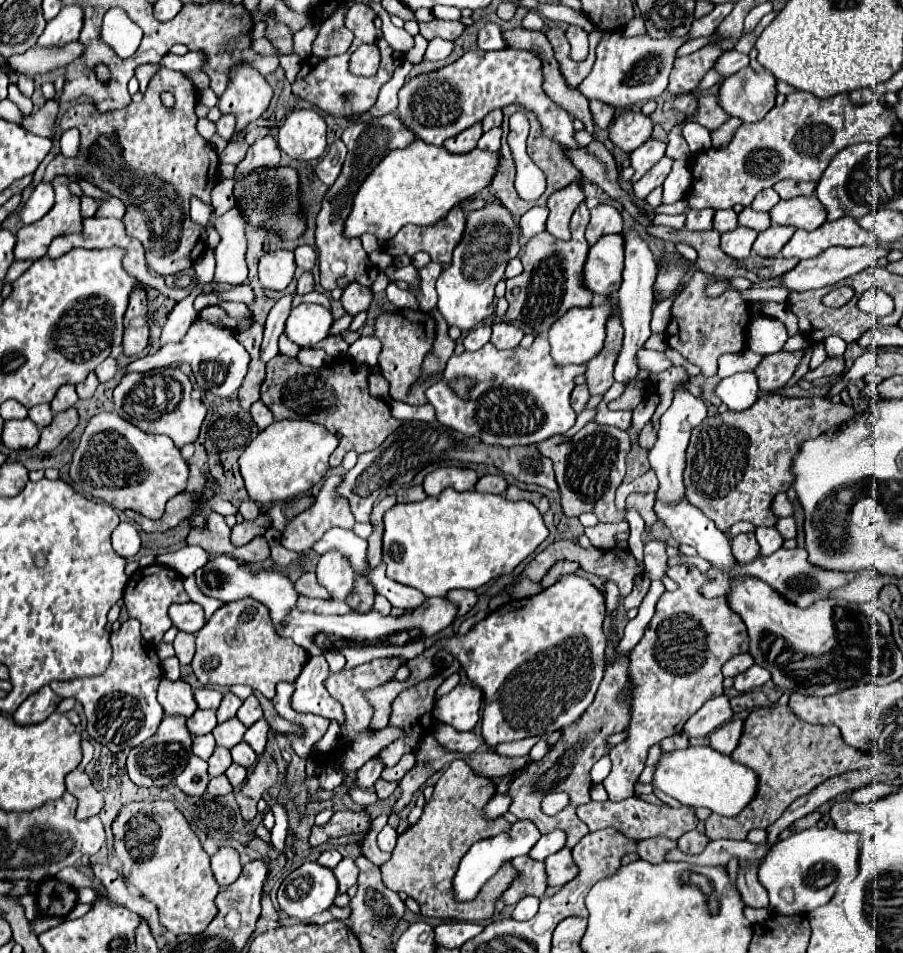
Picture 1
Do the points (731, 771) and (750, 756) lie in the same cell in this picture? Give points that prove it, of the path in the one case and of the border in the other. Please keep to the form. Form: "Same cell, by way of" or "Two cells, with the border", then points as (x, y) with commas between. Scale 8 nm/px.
Two cells, with the border (713, 813), (726, 817), (736, 816), (753, 800), (758, 788), (757, 775), (744, 764), (731, 760), (730, 755)

